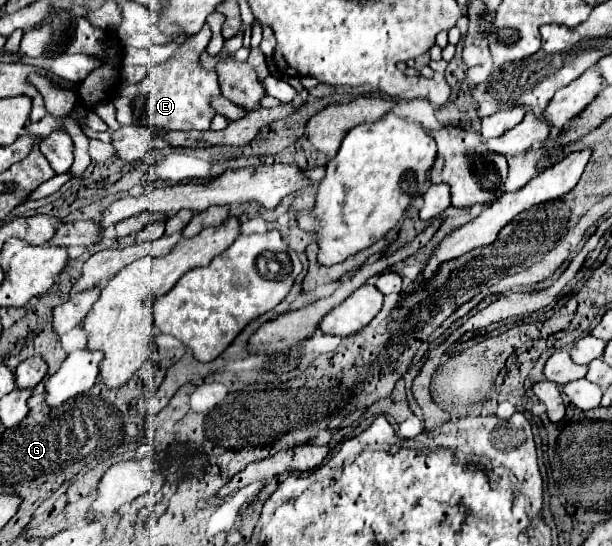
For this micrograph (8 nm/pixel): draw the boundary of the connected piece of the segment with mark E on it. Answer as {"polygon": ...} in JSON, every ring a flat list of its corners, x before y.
{"polygon":[[208,24,202,26,202,30,188,38,186,42,180,44,180,48,162,64,154,66,148,76,138,82,138,84,122,84,118,88,118,94,114,96,114,106,116,106,116,120,120,124,138,124,138,126,146,126,146,128,154,128,154,130,208,130,212,118,216,116,216,110,212,108,212,98,220,96,220,88,218,88,218,78,214,70,206,70,200,62,200,54,204,52,204,48,210,42,210,28]]}

